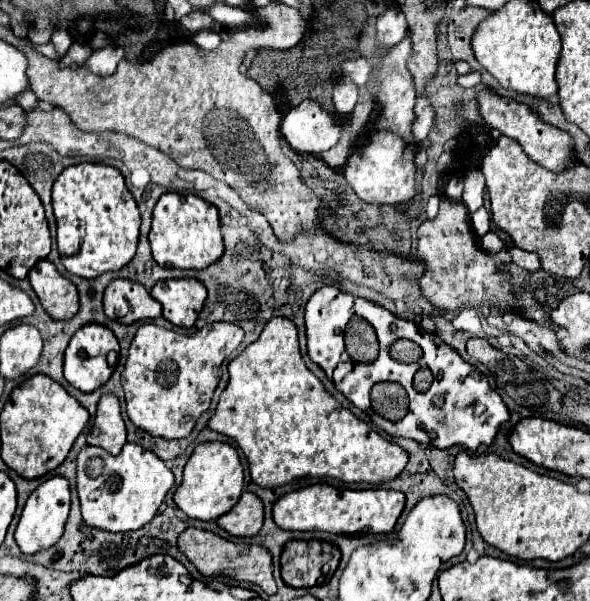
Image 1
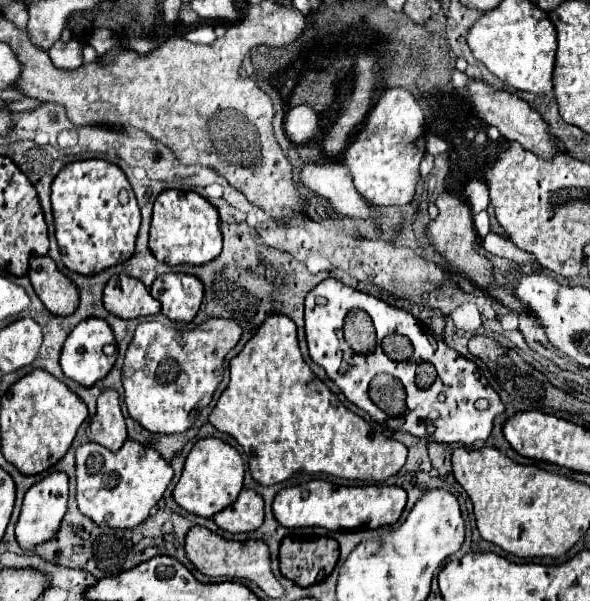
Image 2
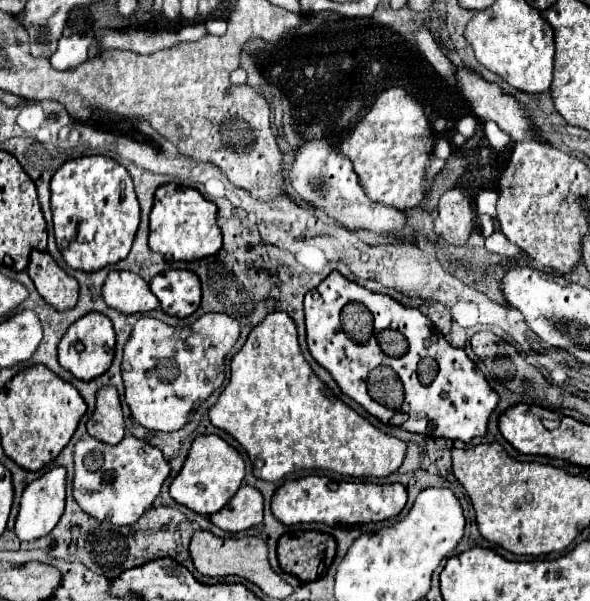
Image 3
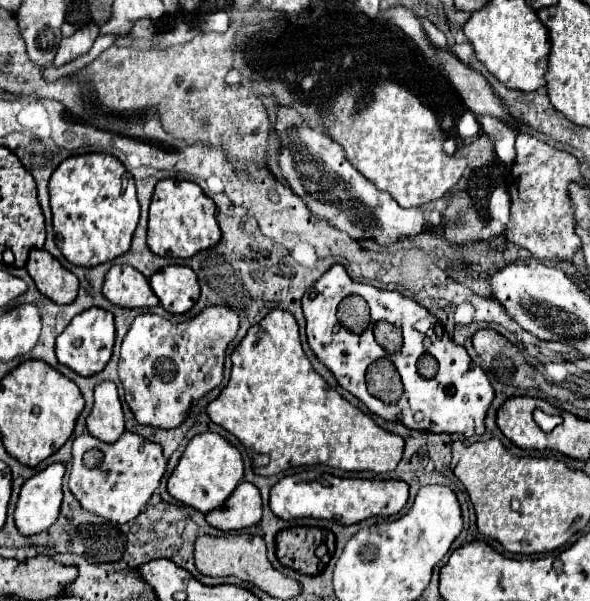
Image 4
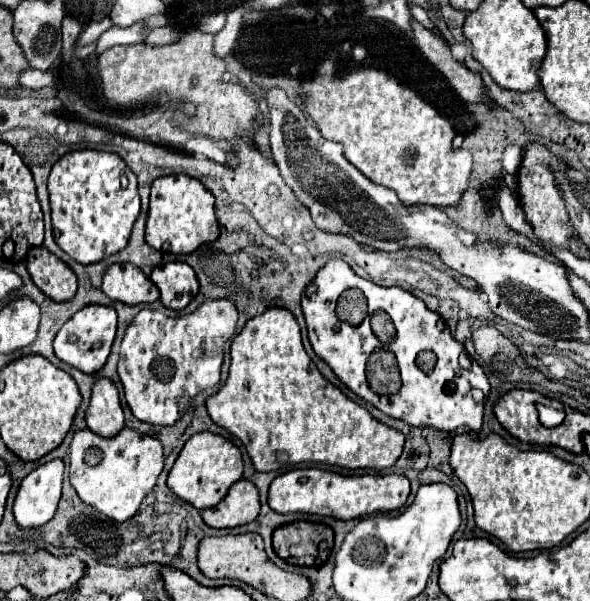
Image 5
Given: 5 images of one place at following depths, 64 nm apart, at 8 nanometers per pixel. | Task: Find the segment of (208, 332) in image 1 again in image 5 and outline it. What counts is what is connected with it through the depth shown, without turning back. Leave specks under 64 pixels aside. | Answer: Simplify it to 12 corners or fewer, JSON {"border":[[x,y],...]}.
{"border":[[232,300],[142,308],[118,376],[132,414],[170,426],[220,382]]}

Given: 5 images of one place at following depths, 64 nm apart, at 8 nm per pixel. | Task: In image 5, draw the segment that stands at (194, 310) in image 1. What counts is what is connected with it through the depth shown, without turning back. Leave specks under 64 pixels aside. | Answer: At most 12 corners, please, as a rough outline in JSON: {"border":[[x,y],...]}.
{"border":[[184,262],[152,270],[166,308],[182,310],[198,294],[194,270]]}

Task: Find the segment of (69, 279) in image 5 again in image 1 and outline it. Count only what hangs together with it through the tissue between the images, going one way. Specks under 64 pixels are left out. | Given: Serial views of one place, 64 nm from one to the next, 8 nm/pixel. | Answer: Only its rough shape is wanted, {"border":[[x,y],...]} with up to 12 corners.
{"border":[[36,262],[28,278],[54,320],[78,312],[78,290],[52,262]]}

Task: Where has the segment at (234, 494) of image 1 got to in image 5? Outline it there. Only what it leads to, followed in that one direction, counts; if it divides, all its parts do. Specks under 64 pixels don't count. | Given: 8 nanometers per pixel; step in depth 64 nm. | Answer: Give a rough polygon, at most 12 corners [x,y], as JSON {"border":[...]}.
{"border":[[214,432],[190,436],[168,488],[216,506],[242,478],[242,454]]}

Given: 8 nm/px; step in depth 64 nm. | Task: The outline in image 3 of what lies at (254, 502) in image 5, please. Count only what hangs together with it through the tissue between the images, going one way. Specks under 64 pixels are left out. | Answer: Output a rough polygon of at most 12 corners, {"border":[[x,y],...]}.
{"border":[[242,484],[208,518],[220,530],[240,532],[262,522],[262,494]]}

